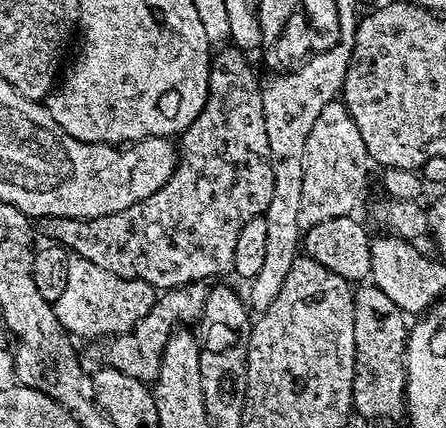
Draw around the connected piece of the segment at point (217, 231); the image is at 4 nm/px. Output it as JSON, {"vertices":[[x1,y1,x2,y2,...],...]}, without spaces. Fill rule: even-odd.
{"vertices":[[224,49,215,54,212,59,212,70,210,71,210,79,208,80,208,98,202,107,202,111,198,115,198,119,194,119,194,123,190,123,190,127,185,129,178,137,178,164,175,171,170,175,170,179,162,187,158,187,158,191,154,191,154,195,150,195,146,199,142,199,138,203,134,203,134,207,126,207,126,211,118,211,114,215,102,215,101,217,89,217,87,219,82,217,46,217,39,222,38,229,48,236,49,242,57,245,63,245,65,249,71,251,75,256,85,257,90,263,98,263,98,267,106,267,106,271,114,271,116,275,123,277,140,277,144,281,148,281,151,285,155,285,157,290,167,291,170,289,177,289,179,285,188,285,199,282,201,279,208,279,204,277,216,277,219,273,229,272,232,269,232,260,234,259,234,247,238,247,238,235,242,235,242,227,246,227,246,223,250,223,250,219,267,214,268,204,274,195,274,167,272,166,272,152,270,151,270,139,266,135,266,115,262,115,262,95,260,94,262,88,261,78,256,78,256,69,248,62,248,57,240,49]]}

